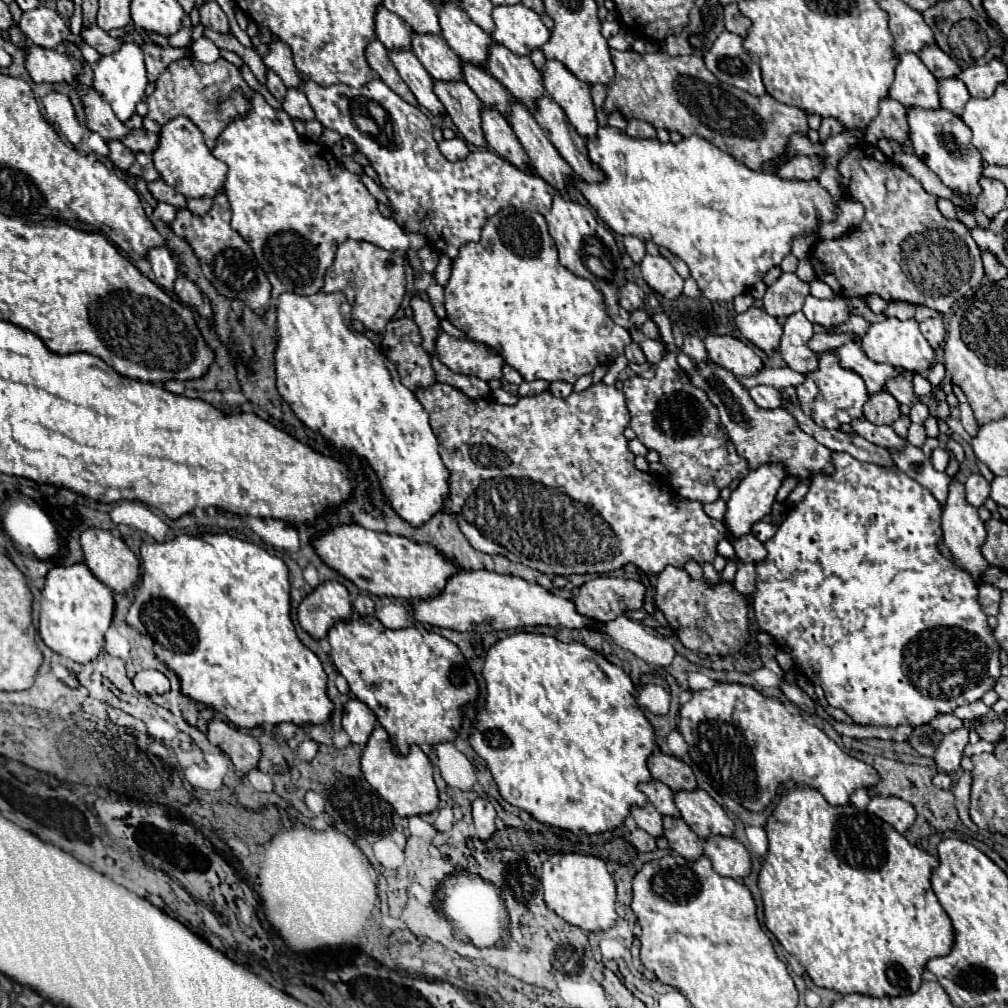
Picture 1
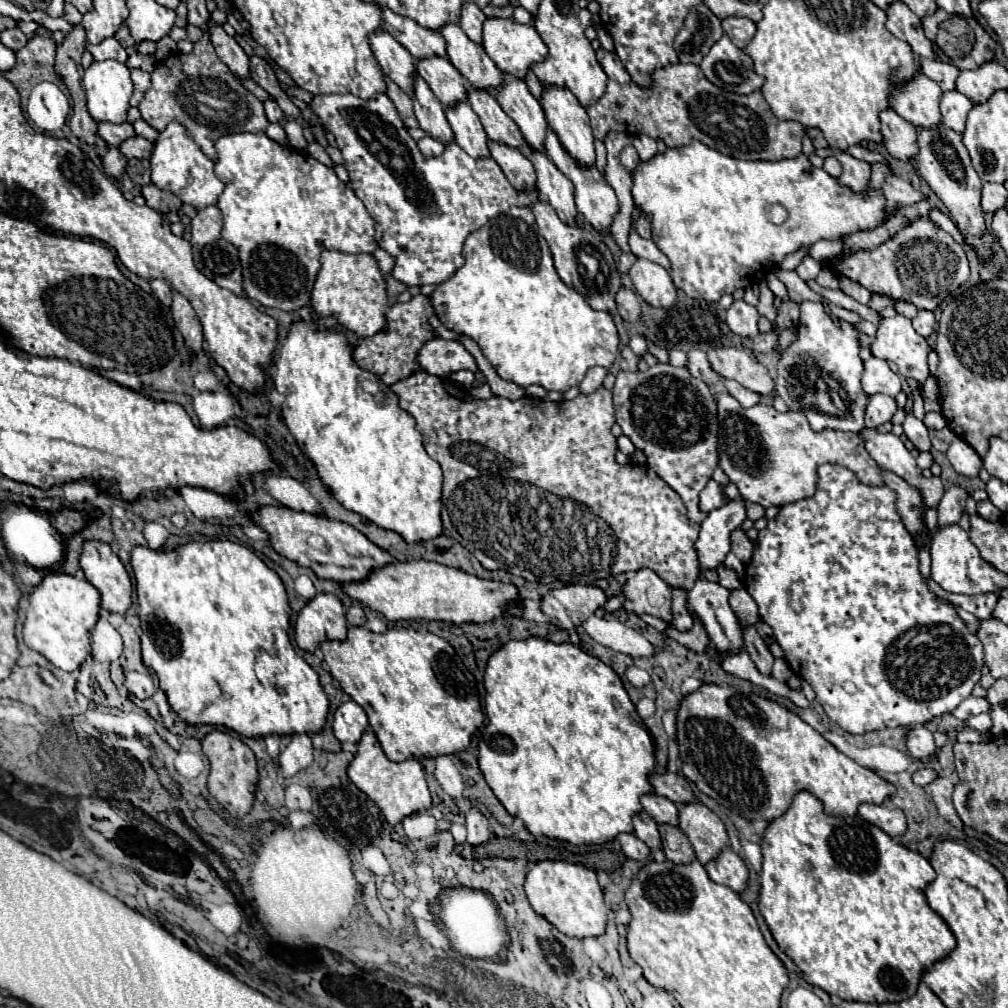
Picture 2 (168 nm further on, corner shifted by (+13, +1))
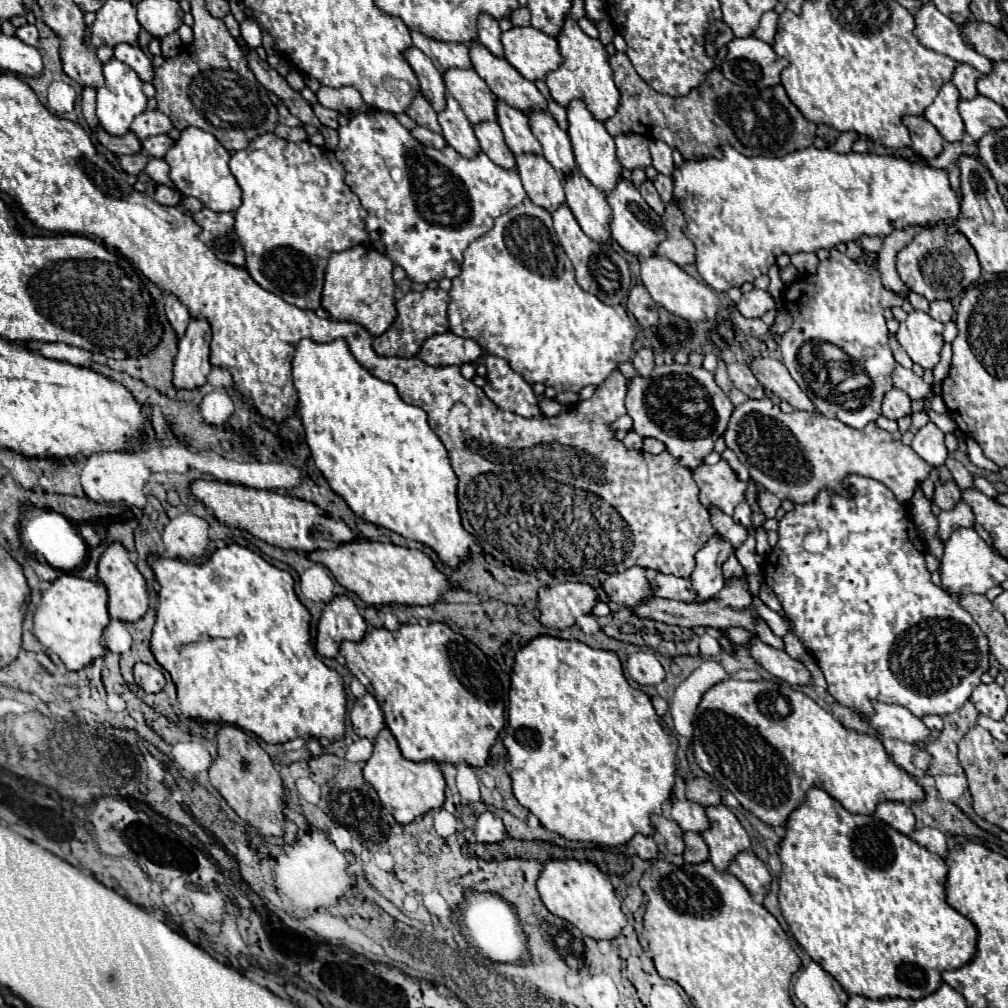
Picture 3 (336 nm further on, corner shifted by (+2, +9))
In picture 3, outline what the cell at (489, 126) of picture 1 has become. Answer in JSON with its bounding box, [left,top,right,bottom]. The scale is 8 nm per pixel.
[515,153,565,211]

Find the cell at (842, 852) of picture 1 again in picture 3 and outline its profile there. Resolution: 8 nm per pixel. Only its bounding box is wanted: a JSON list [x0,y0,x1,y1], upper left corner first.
[779,789,977,999]

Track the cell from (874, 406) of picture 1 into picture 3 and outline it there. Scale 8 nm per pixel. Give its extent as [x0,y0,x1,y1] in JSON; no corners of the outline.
[883,389,911,419]

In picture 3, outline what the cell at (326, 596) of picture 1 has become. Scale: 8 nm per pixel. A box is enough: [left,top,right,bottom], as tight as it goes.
[315,595,367,657]

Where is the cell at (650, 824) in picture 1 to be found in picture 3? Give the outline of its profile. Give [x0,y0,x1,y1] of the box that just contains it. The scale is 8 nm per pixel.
[651,815,685,853]

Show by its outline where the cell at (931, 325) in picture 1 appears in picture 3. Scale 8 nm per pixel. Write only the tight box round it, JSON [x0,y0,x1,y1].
[929,301,953,323]

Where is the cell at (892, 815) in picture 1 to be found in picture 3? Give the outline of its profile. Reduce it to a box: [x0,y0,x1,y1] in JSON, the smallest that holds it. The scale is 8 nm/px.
[875,801,915,835]

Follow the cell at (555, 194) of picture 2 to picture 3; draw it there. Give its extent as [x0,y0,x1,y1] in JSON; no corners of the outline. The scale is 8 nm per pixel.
[563,173,609,241]

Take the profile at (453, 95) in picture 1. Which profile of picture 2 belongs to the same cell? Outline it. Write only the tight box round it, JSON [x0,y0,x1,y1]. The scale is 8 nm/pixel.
[446,101,490,157]

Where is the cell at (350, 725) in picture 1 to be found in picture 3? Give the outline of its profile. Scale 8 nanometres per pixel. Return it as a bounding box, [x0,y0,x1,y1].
[349,693,385,741]

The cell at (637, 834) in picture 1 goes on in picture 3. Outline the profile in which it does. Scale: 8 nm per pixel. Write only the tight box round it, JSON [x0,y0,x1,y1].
[631,833,659,859]

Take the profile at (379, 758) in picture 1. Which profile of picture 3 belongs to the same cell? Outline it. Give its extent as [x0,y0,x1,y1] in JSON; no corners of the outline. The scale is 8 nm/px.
[363,727,445,823]

